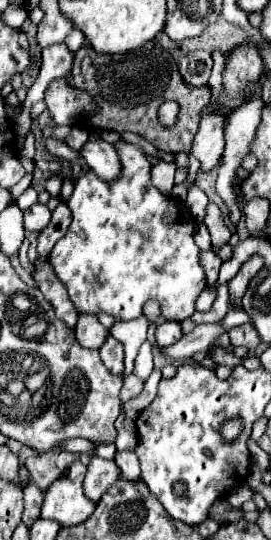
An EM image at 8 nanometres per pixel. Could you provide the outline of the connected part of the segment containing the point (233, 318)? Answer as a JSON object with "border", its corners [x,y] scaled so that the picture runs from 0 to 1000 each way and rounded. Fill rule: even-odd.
{"border":[[[889,572],[845,574],[845,578],[823,587],[823,609],[845,613],[852,606],[867,602],[889,602],[889,598],[930,598],[926,589],[911,583],[908,576]]]}

